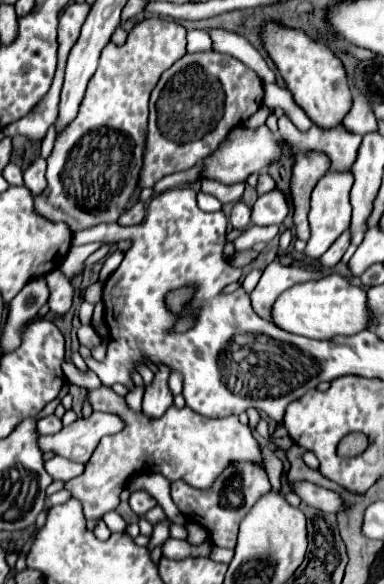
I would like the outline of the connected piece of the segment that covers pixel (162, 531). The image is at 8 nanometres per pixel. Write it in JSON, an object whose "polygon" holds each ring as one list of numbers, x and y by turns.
{"polygon":[[166,518,166,521,162,521,158,523,157,525,153,526,153,532,152,537,150,539,149,544,147,545,147,548,151,552,155,547,162,545,168,537,170,537,169,534,169,527,171,525,171,521]]}

